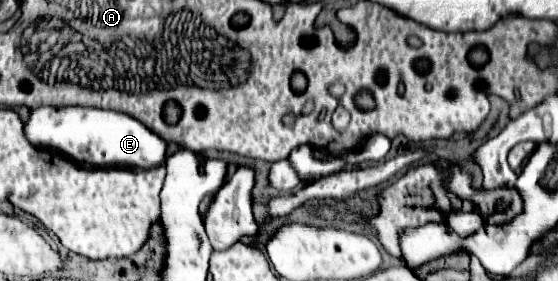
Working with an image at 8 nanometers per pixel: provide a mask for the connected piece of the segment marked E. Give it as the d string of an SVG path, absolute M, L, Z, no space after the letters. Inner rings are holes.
M40 106L30 112L24 134L32 146L54 148L80 164L118 166L118 168L152 168L164 164L166 142L150 132L144 124L114 110L100 108L50 108Z

